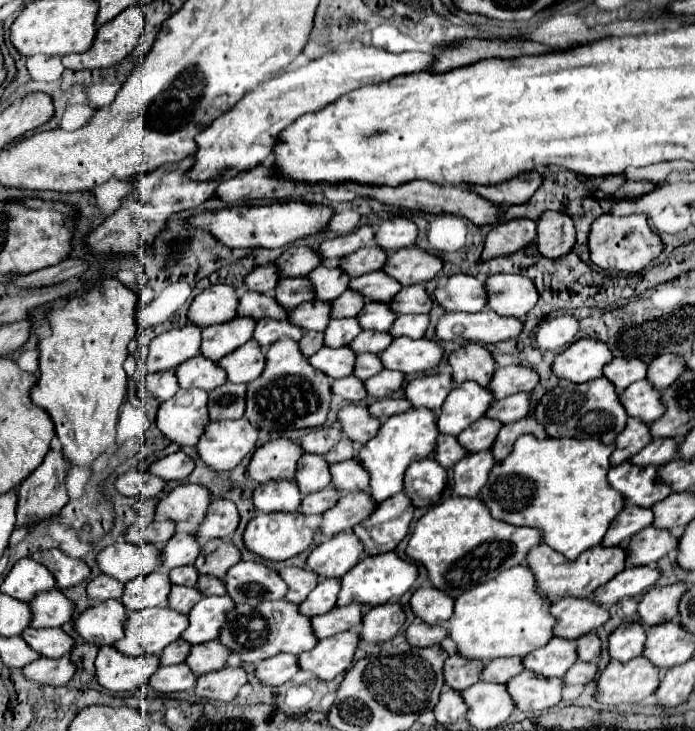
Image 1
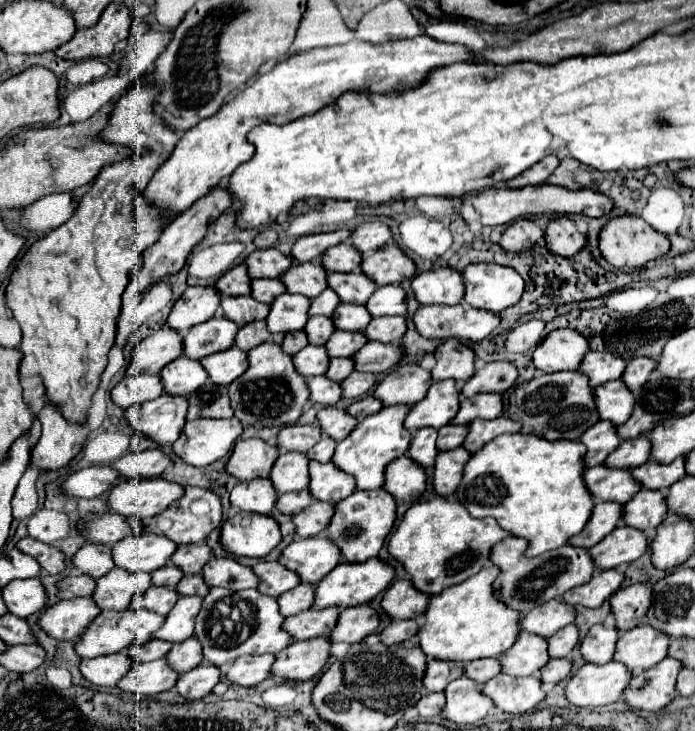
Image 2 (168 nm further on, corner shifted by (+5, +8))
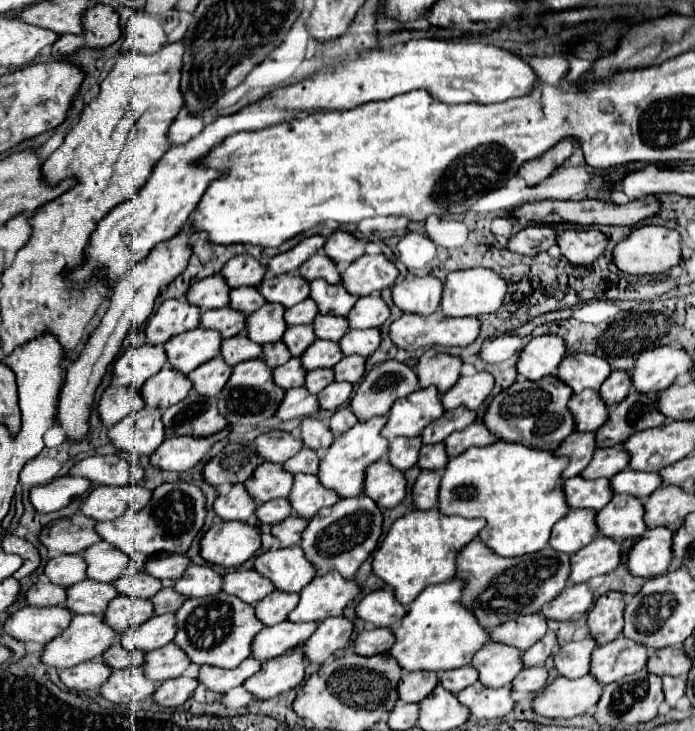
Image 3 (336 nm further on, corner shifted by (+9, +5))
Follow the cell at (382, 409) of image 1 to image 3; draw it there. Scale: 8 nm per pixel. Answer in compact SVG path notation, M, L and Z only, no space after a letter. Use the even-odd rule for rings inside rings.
M344 406L344 408L338 408L338 410L334 412L334 416L330 418L328 428L332 430L334 436L340 436L342 432L350 430L356 422L358 422L358 418L352 414L352 410L350 410L348 406Z

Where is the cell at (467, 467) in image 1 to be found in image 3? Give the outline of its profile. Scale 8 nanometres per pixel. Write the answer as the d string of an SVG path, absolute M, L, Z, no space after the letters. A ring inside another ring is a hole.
M420 472L416 484L412 486L412 506L418 510L436 508L438 502L440 472Z

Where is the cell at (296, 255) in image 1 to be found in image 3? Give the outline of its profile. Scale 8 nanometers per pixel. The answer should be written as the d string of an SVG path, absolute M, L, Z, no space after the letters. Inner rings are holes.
M248 254L234 256L220 270L220 276L224 276L224 280L230 288L258 286L262 282L264 274L266 274L266 268L256 258L252 258Z

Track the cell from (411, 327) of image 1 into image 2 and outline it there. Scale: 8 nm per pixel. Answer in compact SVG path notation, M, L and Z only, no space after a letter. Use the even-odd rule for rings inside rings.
M388 315L388 317L376 317L366 327L364 335L370 341L382 341L382 343L394 343L400 341L406 333L406 317L400 315Z

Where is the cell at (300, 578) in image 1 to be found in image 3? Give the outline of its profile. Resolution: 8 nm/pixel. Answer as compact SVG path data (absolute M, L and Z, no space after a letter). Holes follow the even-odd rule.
M234 570L224 574L222 578L222 592L240 598L246 604L260 602L266 594L274 590L272 582L254 570Z

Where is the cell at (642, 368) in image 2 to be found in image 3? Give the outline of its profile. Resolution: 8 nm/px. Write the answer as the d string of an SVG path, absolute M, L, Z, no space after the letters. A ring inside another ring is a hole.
M614 370L606 380L604 384L600 386L598 394L600 398L604 400L606 406L614 406L618 402L622 402L624 396L628 396L632 384L628 382L628 372L622 372L622 370Z

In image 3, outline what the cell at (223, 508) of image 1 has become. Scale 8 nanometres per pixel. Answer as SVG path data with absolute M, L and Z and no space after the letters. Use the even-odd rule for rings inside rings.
M168 482L160 484L154 492L150 502L140 510L128 510L120 518L112 522L96 522L94 530L96 534L112 544L114 548L122 550L128 556L134 556L134 552L152 556L156 552L176 552L184 554L196 534L202 530L206 518L206 500L198 486L188 482Z

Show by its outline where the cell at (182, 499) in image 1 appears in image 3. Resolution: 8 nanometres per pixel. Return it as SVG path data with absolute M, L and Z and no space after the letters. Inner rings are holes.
M96 486L90 494L80 502L80 514L100 522L114 520L128 508L140 508L148 504L150 490L142 486ZM100 516L100 518L98 518Z

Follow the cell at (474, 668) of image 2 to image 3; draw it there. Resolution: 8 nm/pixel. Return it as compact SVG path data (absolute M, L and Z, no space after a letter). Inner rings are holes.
M464 666L460 670L448 670L444 674L438 674L438 684L452 694L458 694L460 690L474 684L476 680L478 680L476 670L472 670L472 666Z

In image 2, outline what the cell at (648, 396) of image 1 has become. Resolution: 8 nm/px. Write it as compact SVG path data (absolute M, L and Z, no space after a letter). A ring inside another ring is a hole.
M622 379L608 381L594 389L596 403L600 407L602 419L608 419L612 423L626 423L634 411L636 395L628 389L628 385Z

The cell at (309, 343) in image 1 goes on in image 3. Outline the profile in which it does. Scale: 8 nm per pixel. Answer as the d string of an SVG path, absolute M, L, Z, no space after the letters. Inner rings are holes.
M270 342L270 344L264 344L262 348L264 348L262 360L264 360L270 368L282 366L284 362L288 362L288 360L290 360L288 348L286 348L282 342Z

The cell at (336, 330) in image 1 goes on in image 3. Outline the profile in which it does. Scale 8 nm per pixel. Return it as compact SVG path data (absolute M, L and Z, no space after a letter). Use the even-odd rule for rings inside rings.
M308 324L306 326L290 326L282 336L282 342L286 344L286 348L290 350L292 356L300 356L314 340L316 340L316 336L312 334L312 326L308 326Z

